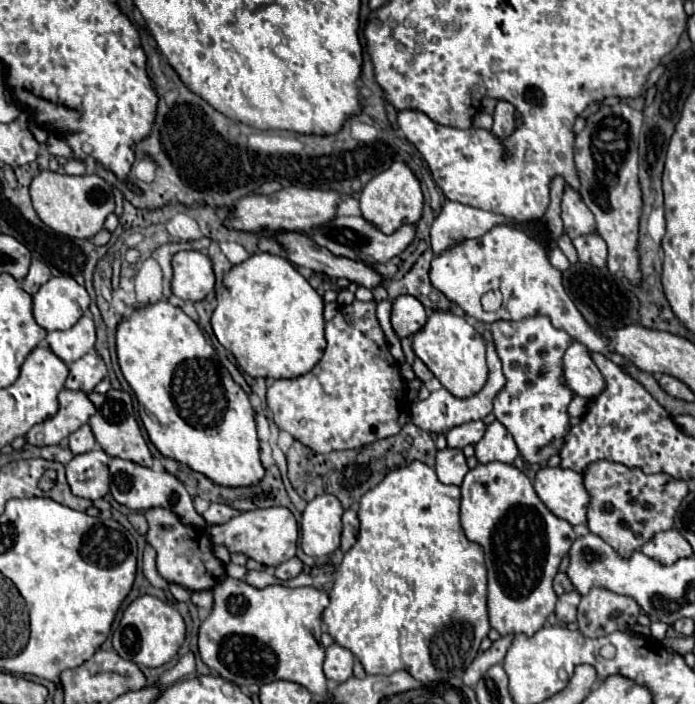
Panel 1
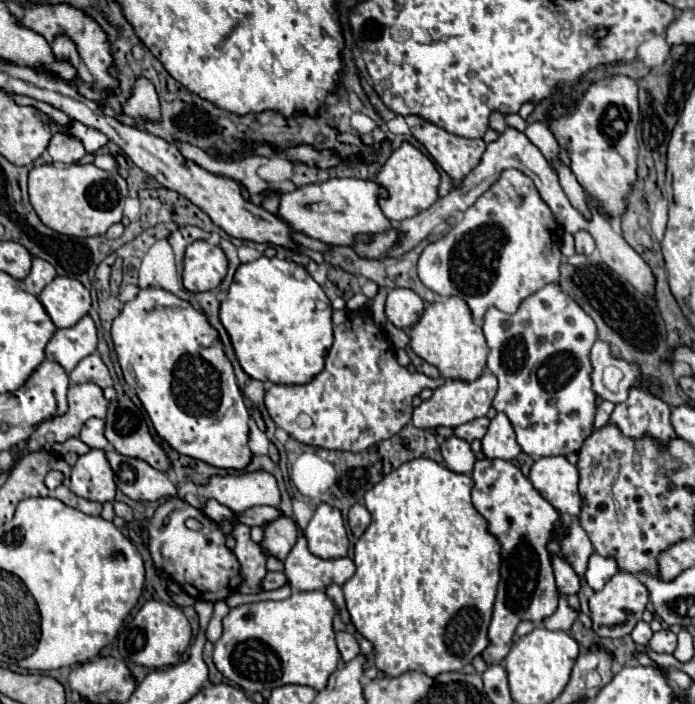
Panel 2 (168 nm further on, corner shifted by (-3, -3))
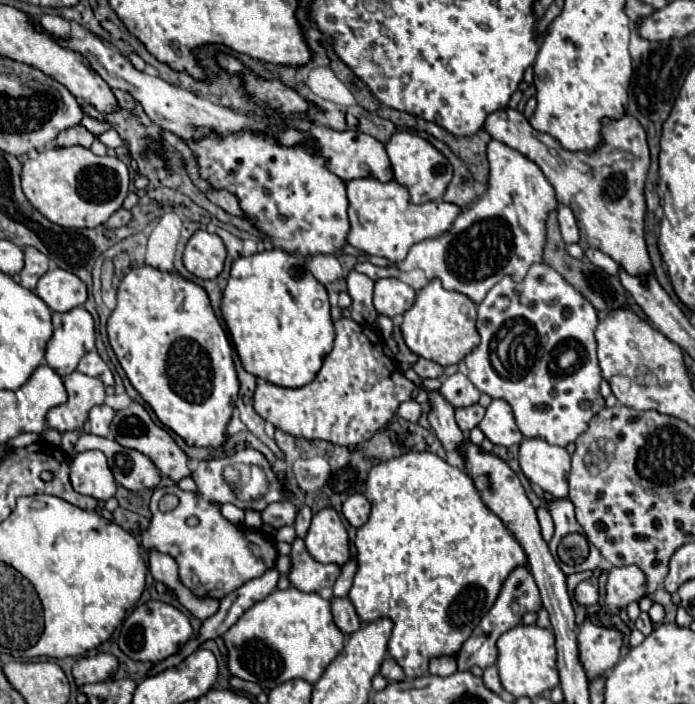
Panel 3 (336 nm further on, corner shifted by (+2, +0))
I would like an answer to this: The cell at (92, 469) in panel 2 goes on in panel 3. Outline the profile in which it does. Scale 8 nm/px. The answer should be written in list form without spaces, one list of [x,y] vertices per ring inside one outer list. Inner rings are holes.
[[[102,451],[76,453],[74,459],[70,461],[70,481],[72,481],[74,491],[78,491],[82,495],[96,497],[98,501],[106,501],[106,499],[114,497],[114,493],[116,493],[116,481],[114,481],[114,475],[112,475]]]

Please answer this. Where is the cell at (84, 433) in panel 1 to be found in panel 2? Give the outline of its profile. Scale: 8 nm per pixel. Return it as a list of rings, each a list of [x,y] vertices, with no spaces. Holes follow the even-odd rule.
[[[91,418],[91,420],[87,420],[87,422],[85,422],[85,426],[83,426],[81,434],[79,434],[79,440],[81,440],[81,442],[85,442],[89,448],[109,450],[109,448],[111,448],[111,444],[109,444],[109,442],[107,442],[107,438],[103,436],[103,428],[105,428],[103,420],[99,420],[99,418]]]

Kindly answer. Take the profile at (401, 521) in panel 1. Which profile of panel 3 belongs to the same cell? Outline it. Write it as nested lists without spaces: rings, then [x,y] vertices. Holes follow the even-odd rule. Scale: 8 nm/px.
[[[410,451],[410,453],[404,453],[404,455],[394,457],[390,461],[374,465],[370,469],[368,479],[366,479],[366,499],[372,503],[372,513],[370,513],[370,519],[356,533],[358,571],[356,571],[354,585],[352,585],[350,593],[348,593],[348,597],[354,603],[354,607],[356,607],[356,611],[358,611],[362,621],[370,623],[370,621],[380,619],[380,617],[390,617],[394,621],[392,637],[390,637],[390,643],[388,643],[388,653],[404,669],[406,677],[414,679],[414,677],[420,677],[420,675],[424,675],[428,671],[428,661],[432,657],[454,655],[462,647],[462,643],[470,637],[472,629],[480,623],[480,619],[488,613],[488,609],[496,601],[496,597],[500,593],[500,585],[504,583],[508,573],[512,569],[516,569],[516,567],[526,565],[526,553],[520,549],[520,543],[512,537],[512,533],[504,527],[504,523],[482,503],[482,497],[476,491],[472,479],[464,471],[460,471],[458,467],[448,465],[444,459],[440,459],[438,455],[434,455],[430,451]]]

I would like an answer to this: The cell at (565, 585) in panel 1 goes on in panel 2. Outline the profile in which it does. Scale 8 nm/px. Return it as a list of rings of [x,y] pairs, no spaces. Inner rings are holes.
[[[553,554],[553,570],[555,570],[555,580],[557,580],[559,592],[565,596],[575,596],[581,588],[581,580],[579,580],[577,572],[555,554]]]

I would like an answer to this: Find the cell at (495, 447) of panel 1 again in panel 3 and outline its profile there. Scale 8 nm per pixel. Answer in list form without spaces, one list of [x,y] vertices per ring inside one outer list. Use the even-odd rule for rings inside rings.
[[[492,399],[492,403],[486,407],[486,415],[478,427],[496,445],[510,447],[524,439],[524,435],[520,433],[520,429],[514,423],[512,407],[504,399]]]

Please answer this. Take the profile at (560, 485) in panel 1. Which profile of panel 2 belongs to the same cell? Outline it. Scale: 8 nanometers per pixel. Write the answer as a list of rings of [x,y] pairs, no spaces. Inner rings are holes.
[[[563,456],[539,458],[529,474],[531,484],[559,510],[559,514],[579,516],[583,500],[579,496],[579,472]]]

